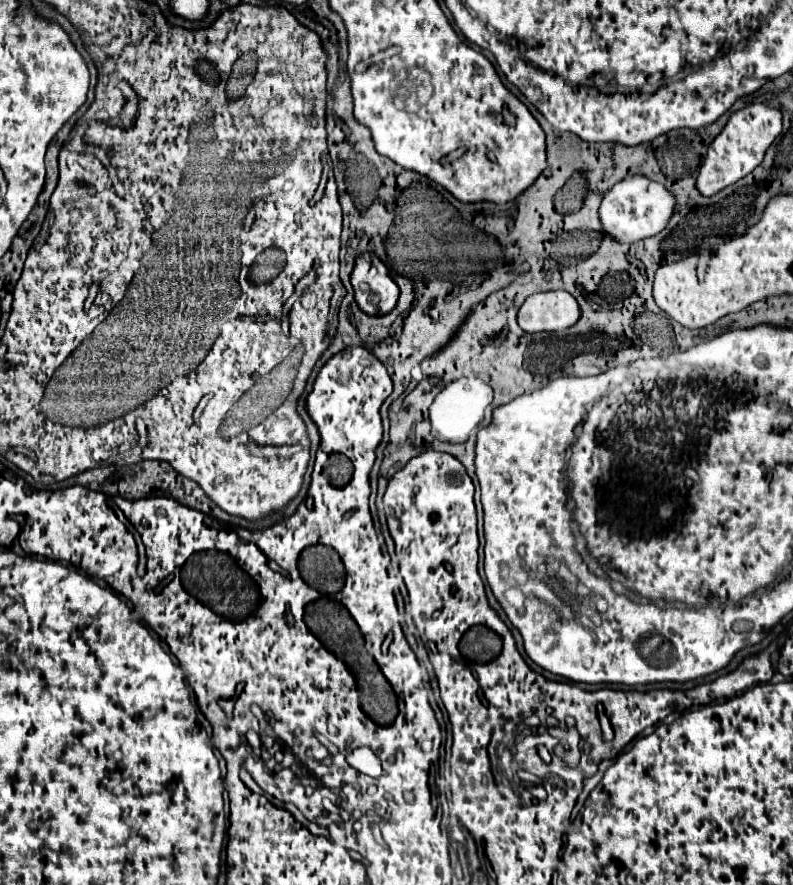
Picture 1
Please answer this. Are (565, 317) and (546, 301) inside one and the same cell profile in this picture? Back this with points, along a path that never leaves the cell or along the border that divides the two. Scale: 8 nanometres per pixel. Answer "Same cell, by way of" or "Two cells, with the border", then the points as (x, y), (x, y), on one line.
Same cell, by way of (555, 309)

